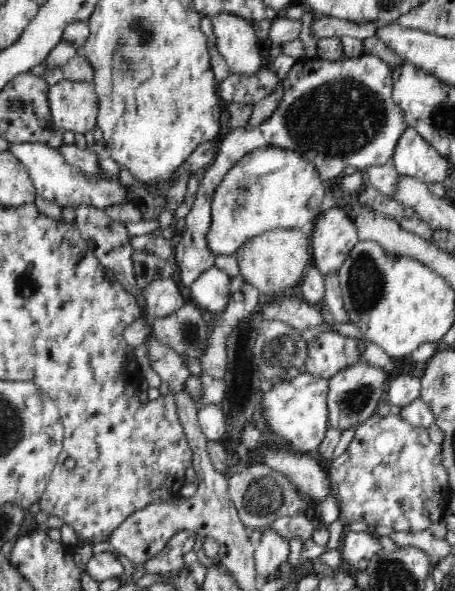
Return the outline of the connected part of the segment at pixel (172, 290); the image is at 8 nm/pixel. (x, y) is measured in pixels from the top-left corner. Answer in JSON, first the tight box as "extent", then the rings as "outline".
{"extent":[143,276,185,318],"outline":[[[172,276],[152,281],[144,289],[143,295],[153,318],[168,317],[185,304],[184,297],[180,294],[180,289]]]}

